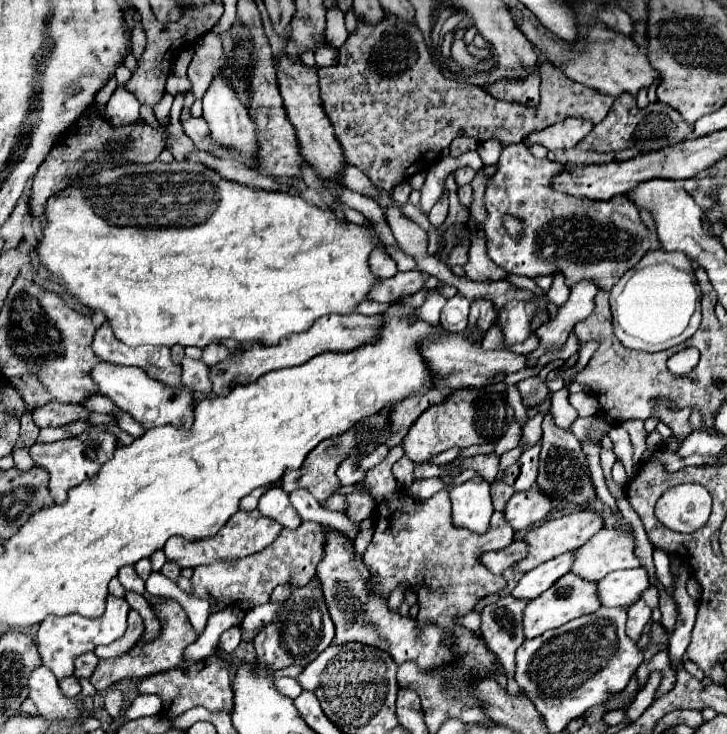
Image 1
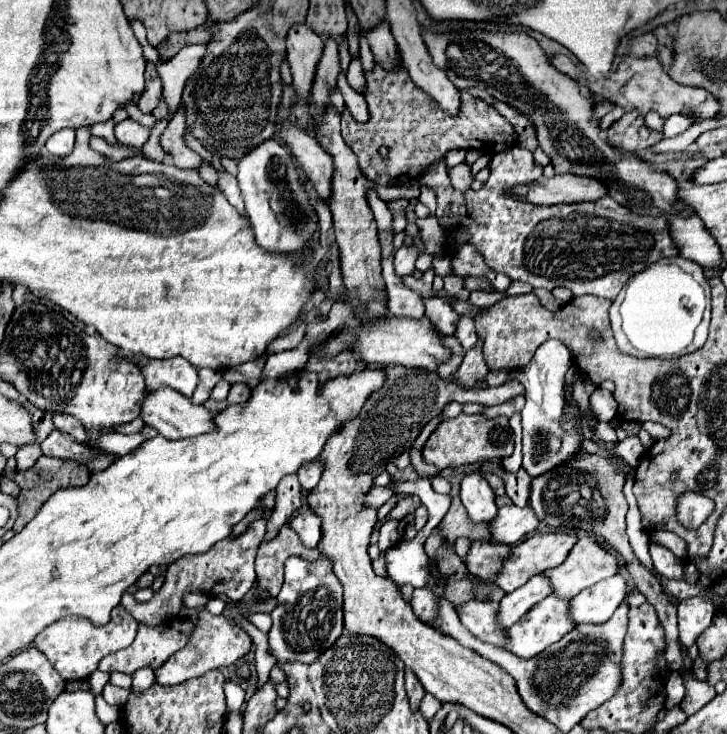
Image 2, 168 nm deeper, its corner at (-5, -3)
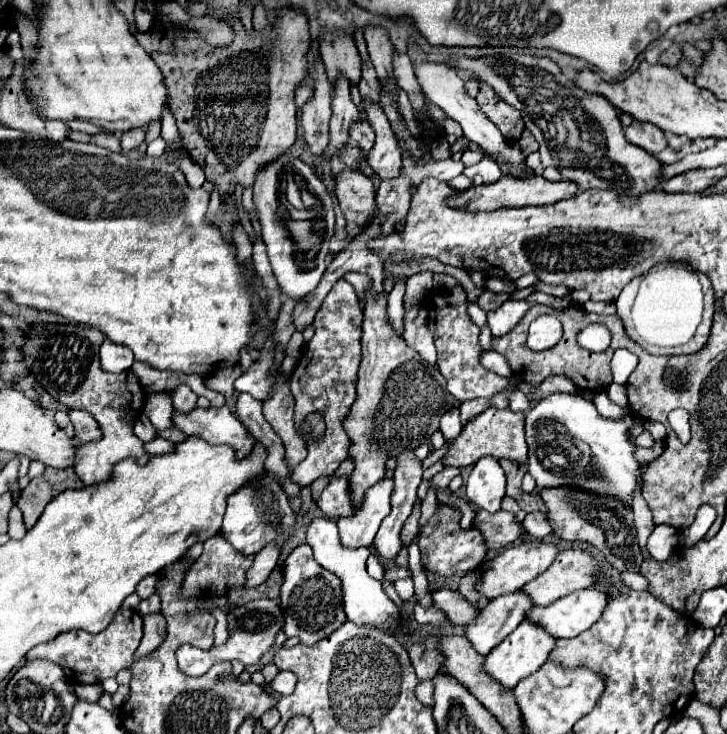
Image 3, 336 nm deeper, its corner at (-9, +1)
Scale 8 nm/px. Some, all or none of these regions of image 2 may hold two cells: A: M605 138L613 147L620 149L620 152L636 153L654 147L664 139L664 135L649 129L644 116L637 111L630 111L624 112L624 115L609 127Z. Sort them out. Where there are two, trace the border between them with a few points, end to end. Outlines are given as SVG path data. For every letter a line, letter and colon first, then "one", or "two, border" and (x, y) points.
A: one

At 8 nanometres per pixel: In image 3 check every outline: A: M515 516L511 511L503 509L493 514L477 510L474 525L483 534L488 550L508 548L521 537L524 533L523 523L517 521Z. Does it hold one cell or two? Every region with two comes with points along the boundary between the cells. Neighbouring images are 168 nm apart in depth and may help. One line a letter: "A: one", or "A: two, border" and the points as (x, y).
A: one

